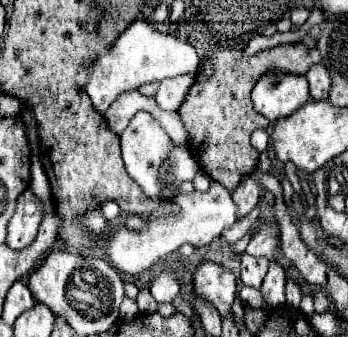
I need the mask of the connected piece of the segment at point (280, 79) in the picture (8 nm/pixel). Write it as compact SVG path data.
M266 72L252 88L254 108L270 122L294 114L308 100L306 76L290 72Z

